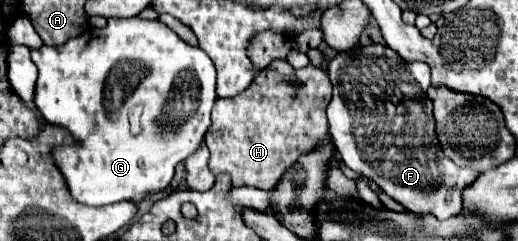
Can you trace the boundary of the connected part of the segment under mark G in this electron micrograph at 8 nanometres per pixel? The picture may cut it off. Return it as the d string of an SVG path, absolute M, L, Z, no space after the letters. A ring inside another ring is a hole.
M141 17L109 19L101 29L101 35L89 31L59 47L41 45L39 49L31 49L31 59L39 69L33 103L47 123L65 127L73 137L73 145L53 147L53 159L65 177L73 199L83 205L103 207L119 201L137 203L163 191L173 179L175 165L185 161L199 149L199 145L203 145L203 137L211 127L211 109L217 99L215 65L201 47L185 43L161 21L147 21ZM138 105L143 106L140 129L138 133L133 133L130 115Z

